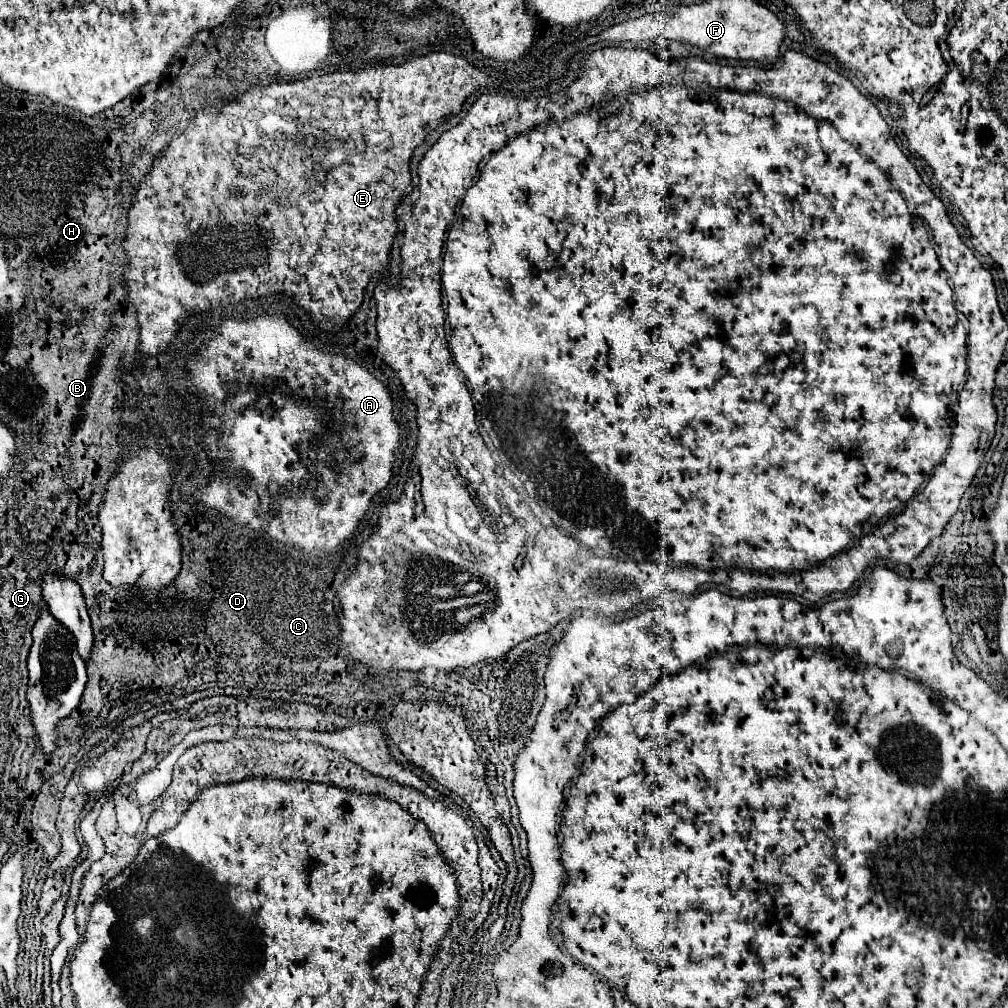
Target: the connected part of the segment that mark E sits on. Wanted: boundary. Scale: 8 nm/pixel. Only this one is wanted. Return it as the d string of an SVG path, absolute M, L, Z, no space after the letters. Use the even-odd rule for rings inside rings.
M437 51L425 57L415 57L411 63L391 65L391 67L375 67L375 69L361 69L361 71L339 71L321 77L305 77L293 83L273 83L267 87L249 87L237 101L221 101L215 99L197 113L189 127L181 135L177 135L169 147L157 157L153 169L141 181L133 205L129 209L129 229L123 249L127 251L129 267L125 271L125 283L129 289L129 303L137 309L137 319L141 325L141 357L157 355L159 351L171 351L171 337L181 327L183 317L193 311L207 311L217 305L231 305L241 299L261 297L267 293L287 293L291 295L305 311L313 315L313 319L325 327L339 331L341 325L359 309L363 299L363 289L371 281L375 273L387 271L389 265L389 249L395 237L395 207L405 193L412 191L411 177L409 177L409 157L423 139L425 139L425 125L437 127L443 123L445 117L457 115L467 98L483 83L487 83L487 75L473 67L459 55ZM287 175L287 183L275 183L277 177Z

